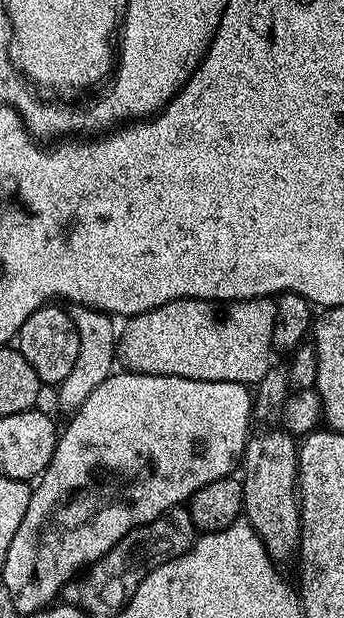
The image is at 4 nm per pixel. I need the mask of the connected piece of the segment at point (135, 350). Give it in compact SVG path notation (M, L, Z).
M272 298L267 299L242 299L239 303L231 303L220 308L221 311L217 315L217 327L205 327L205 307L207 307L206 300L204 299L176 299L175 301L171 301L167 305L159 305L159 309L151 309L147 313L139 313L138 315L132 316L128 320L129 323L125 328L121 331L121 359L125 362L124 366L128 368L128 370L137 372L138 375L182 375L183 377L187 377L188 379L198 379L199 381L231 381L232 383L244 383L246 385L256 385L261 378L263 378L264 374L267 373L269 366L271 364L271 358L274 354L273 342L271 341L271 333L275 329L275 302Z

